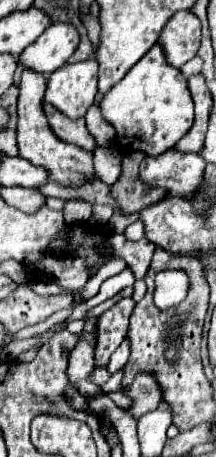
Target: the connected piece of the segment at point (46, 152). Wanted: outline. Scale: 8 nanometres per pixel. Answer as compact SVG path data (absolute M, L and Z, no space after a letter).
M24 69L22 71L22 83L20 83L20 99L18 99L18 147L20 157L28 159L32 165L44 167L50 175L50 179L62 187L82 187L90 183L90 177L94 175L94 163L92 153L82 151L76 145L62 143L54 139L54 133L50 131L46 123L46 115L42 111L42 99L46 91L46 77L38 75L36 71Z

